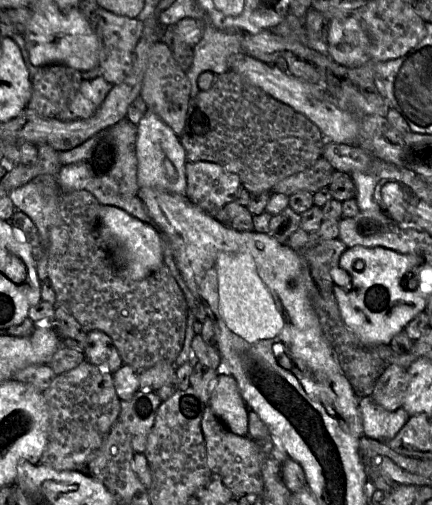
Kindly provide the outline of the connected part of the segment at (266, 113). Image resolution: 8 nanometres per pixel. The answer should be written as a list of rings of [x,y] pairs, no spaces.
[[[231,70],[215,74],[210,89],[200,91],[190,99],[185,127],[179,140],[186,152],[187,162],[215,163],[237,174],[241,186],[251,194],[271,192],[277,182],[310,167],[322,157],[323,147],[327,142],[319,128],[304,115]]]

